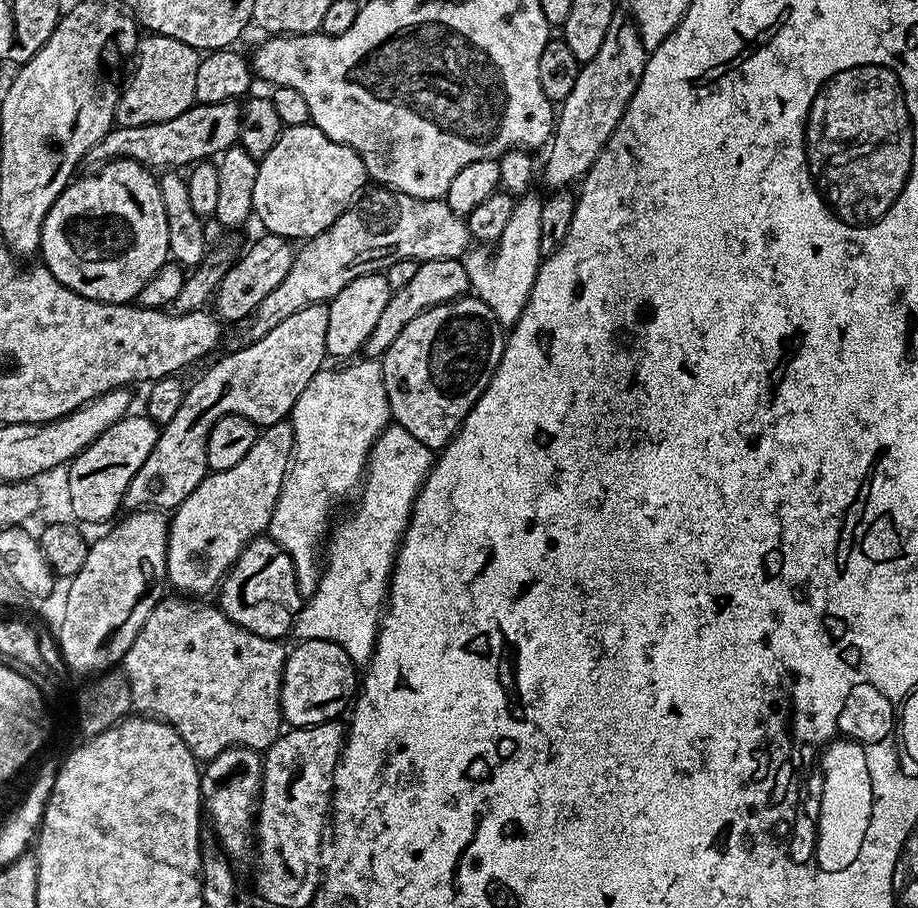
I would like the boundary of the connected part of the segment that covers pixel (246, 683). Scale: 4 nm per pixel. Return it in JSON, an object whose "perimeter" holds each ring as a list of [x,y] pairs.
{"perimeter":[[[180,594],[165,595],[142,622],[138,638],[130,642],[122,661],[128,679],[133,709],[141,716],[164,720],[178,730],[182,742],[196,755],[197,761],[212,760],[227,748],[266,750],[282,734],[280,687],[289,649],[278,640],[262,638],[242,630],[215,603],[193,602]]]}

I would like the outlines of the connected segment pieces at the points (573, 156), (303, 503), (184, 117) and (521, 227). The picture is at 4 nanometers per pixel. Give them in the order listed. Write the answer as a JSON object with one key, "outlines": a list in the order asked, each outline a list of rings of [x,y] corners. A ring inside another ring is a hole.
{"outlines":[[[[613,11],[598,54],[583,61],[573,89],[559,105],[552,138],[546,148],[548,161],[544,164],[544,180],[549,189],[568,188],[587,176],[604,143],[612,137],[630,98],[638,90],[648,58],[635,20],[627,11]]],[[[360,358],[352,363],[356,362],[357,364],[352,364],[341,372],[328,366],[314,374],[314,378],[310,378],[310,386],[306,386],[306,390],[298,394],[298,402],[294,402],[292,407],[292,463],[288,465],[284,485],[268,523],[267,535],[275,540],[276,545],[294,562],[296,585],[304,598],[312,595],[316,583],[320,580],[322,568],[318,561],[322,556],[322,545],[330,532],[328,519],[332,516],[332,508],[338,507],[352,491],[355,493],[361,487],[366,476],[370,450],[388,427],[392,414],[386,398],[383,363],[376,358]]],[[[235,100],[213,104],[195,103],[178,114],[178,118],[170,118],[166,122],[133,128],[114,126],[92,147],[90,156],[96,162],[137,160],[149,170],[184,170],[193,164],[211,161],[228,148],[237,147],[241,111],[241,105]]],[[[525,192],[513,203],[510,218],[502,229],[502,238],[496,240],[491,250],[476,246],[463,257],[471,291],[479,300],[486,302],[486,306],[490,306],[494,318],[501,326],[511,326],[518,322],[540,269],[542,257],[538,238],[544,201],[539,195],[536,197],[534,192]]]]}

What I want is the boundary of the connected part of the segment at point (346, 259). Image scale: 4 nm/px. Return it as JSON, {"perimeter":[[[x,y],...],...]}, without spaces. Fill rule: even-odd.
{"perimeter":[[[372,186],[363,193],[346,211],[337,218],[322,234],[314,234],[309,240],[303,241],[296,248],[296,257],[286,273],[286,278],[258,302],[258,306],[244,320],[235,321],[232,332],[233,349],[245,348],[258,338],[266,338],[274,326],[279,326],[290,314],[298,314],[311,304],[322,304],[334,299],[338,290],[343,290],[347,284],[354,282],[354,278],[365,276],[371,272],[388,269],[396,260],[437,260],[438,258],[461,259],[469,251],[470,237],[468,222],[465,217],[450,210],[447,199],[419,200],[405,192],[395,192],[393,188]]]}

